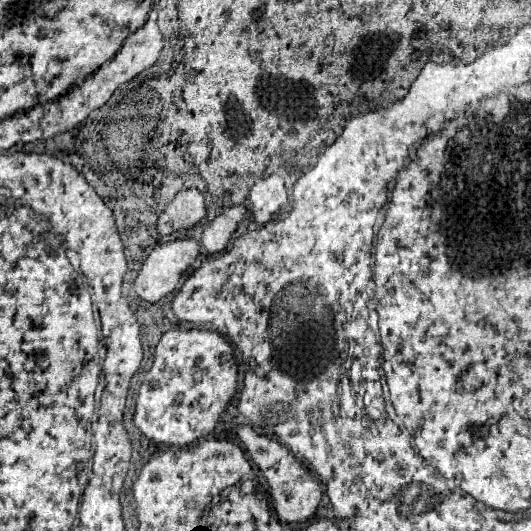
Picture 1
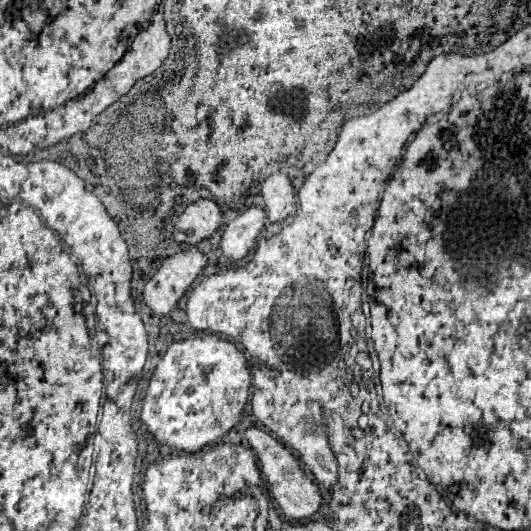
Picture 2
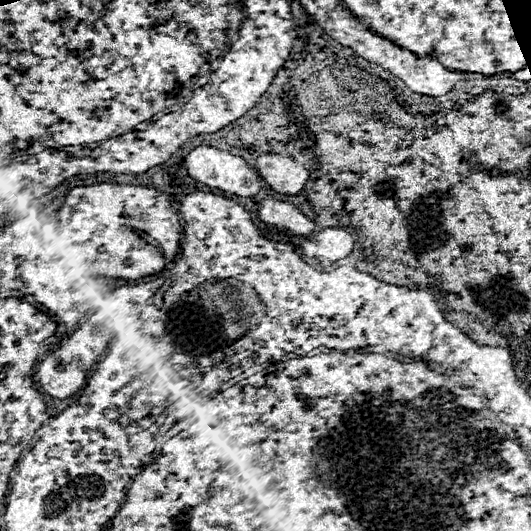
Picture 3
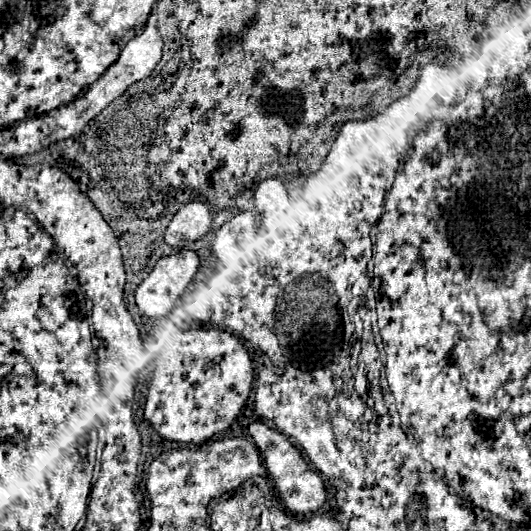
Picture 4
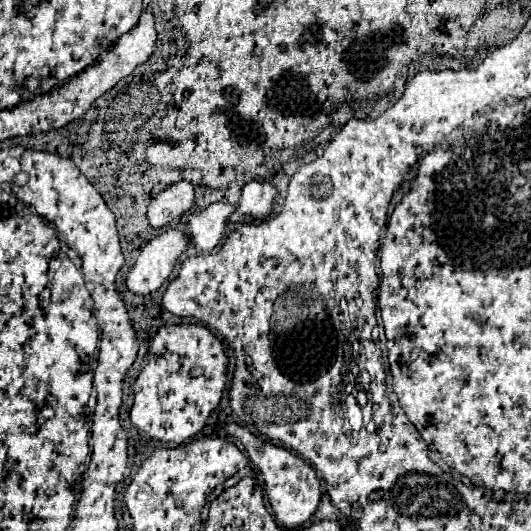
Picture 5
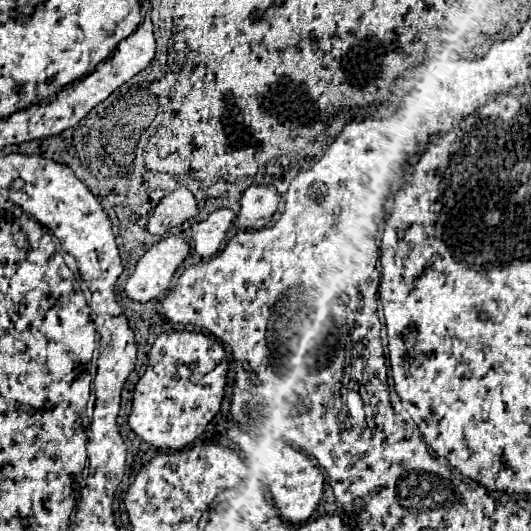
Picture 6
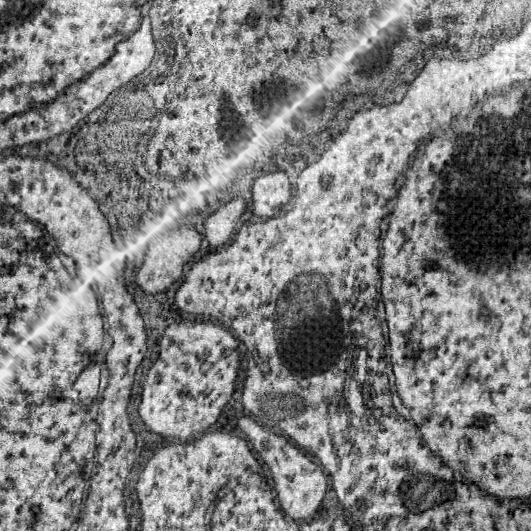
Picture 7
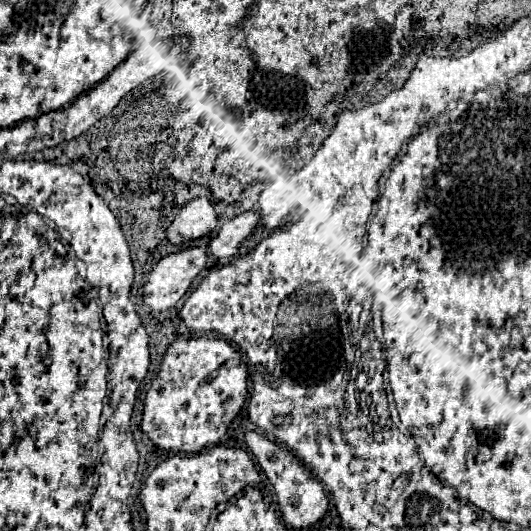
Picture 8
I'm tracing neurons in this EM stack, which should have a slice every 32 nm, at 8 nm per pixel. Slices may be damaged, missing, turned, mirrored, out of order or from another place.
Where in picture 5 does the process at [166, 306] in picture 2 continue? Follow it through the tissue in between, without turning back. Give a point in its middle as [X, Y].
[155, 264]

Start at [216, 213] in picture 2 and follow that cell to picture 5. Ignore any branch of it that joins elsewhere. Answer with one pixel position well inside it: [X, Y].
[164, 209]

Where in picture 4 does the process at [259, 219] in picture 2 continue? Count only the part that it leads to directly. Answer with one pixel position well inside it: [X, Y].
[231, 241]

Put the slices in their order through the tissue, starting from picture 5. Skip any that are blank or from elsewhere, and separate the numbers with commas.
5, 6, 7, 1, 8, 3, 4, 2

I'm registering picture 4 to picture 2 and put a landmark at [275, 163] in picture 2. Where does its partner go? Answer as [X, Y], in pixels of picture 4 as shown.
[270, 168]

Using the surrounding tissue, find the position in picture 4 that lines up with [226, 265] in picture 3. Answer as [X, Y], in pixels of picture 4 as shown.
[264, 295]

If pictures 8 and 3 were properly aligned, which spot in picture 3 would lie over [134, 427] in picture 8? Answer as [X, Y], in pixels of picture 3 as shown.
[70, 179]

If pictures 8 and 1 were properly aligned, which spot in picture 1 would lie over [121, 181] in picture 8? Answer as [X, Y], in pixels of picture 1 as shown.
[115, 175]

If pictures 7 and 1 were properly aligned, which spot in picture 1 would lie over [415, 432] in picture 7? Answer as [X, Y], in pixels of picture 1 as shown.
[409, 438]

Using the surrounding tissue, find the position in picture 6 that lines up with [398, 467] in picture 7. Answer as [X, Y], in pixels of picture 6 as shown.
[395, 468]

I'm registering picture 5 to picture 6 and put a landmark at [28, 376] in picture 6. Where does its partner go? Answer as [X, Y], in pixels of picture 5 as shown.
[31, 371]

